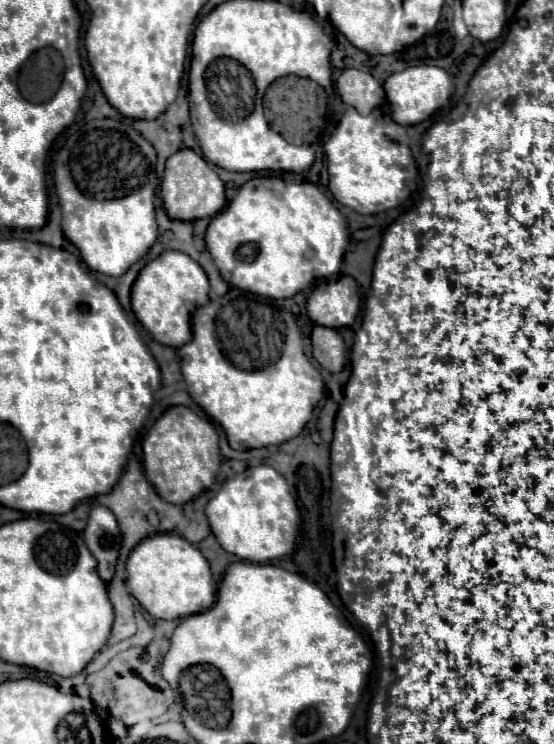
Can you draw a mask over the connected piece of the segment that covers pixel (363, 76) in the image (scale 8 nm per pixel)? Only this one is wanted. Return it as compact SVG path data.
M344 69L338 77L338 93L346 105L352 105L360 115L368 115L384 101L382 85L366 71Z

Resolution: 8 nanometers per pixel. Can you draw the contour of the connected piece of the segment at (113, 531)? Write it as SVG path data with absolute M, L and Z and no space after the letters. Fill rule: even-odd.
M102 505L92 507L88 525L84 529L84 541L98 561L100 577L108 583L114 575L120 549L120 529L114 513L108 507Z

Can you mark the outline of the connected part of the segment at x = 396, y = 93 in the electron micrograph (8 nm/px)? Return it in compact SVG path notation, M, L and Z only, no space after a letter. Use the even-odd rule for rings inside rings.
M418 65L418 67L408 67L400 73L392 73L384 81L384 89L386 89L386 99L390 103L390 109L392 109L392 119L400 125L416 125L448 103L452 95L452 81L448 73L440 67Z

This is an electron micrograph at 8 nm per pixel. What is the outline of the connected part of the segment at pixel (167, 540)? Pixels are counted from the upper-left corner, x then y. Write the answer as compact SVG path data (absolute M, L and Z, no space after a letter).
M156 533L140 541L126 563L126 585L138 603L156 619L178 619L208 609L214 599L214 581L204 555L174 533Z

